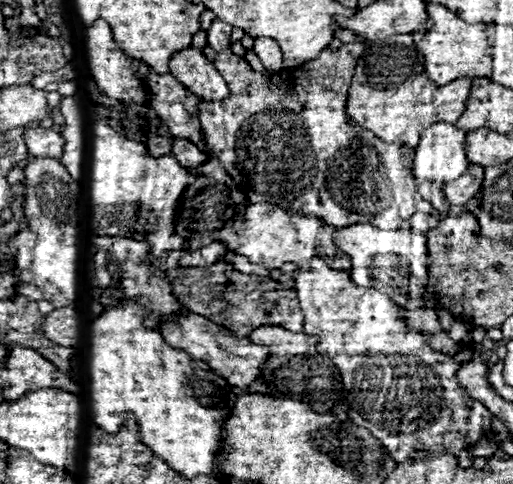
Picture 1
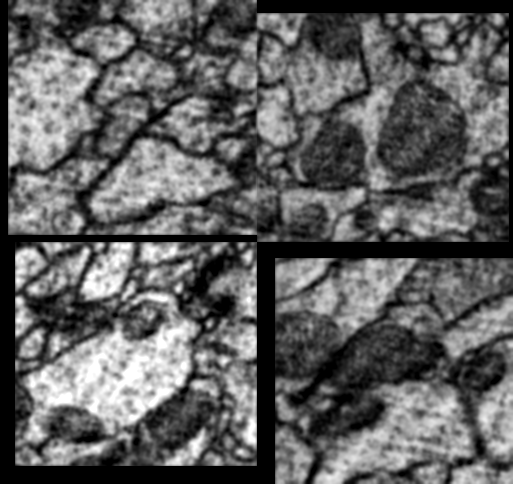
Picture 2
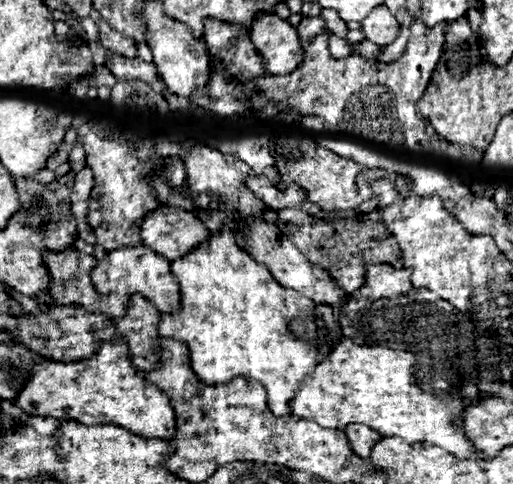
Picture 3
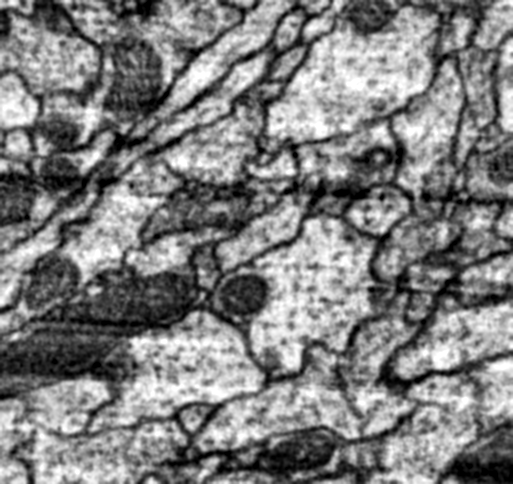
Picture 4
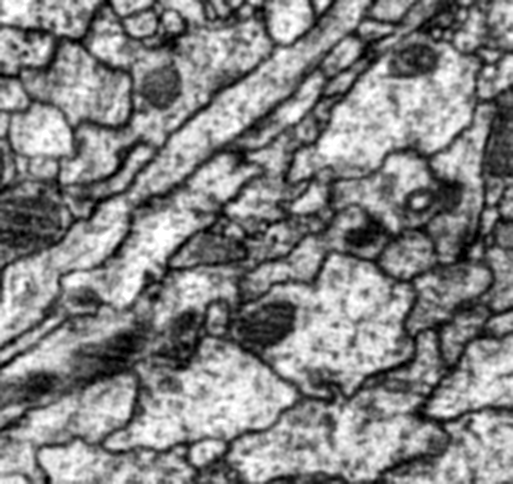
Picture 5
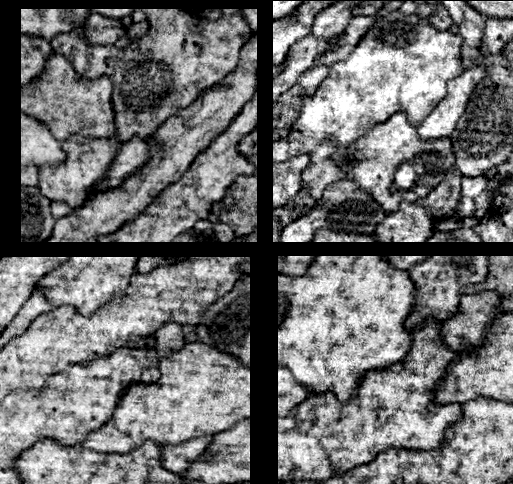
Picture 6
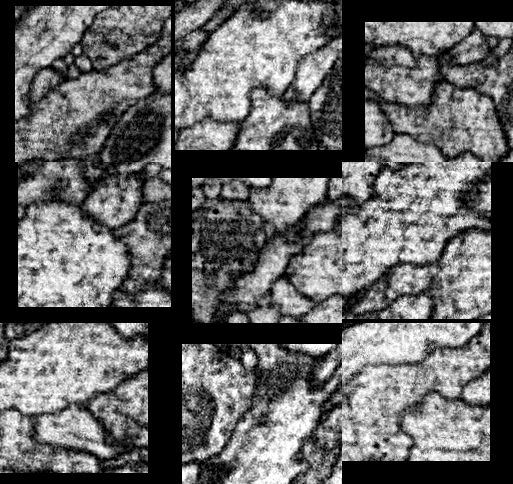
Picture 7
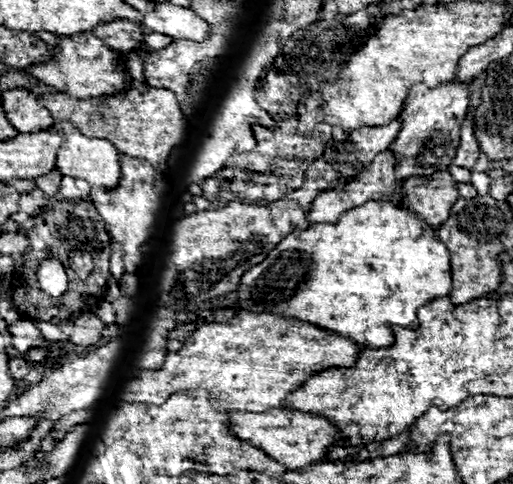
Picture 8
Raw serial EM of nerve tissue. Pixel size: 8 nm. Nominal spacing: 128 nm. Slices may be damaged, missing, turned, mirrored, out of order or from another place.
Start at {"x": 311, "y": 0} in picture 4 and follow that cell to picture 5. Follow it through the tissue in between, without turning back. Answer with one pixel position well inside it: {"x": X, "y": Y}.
{"x": 370, "y": 31}

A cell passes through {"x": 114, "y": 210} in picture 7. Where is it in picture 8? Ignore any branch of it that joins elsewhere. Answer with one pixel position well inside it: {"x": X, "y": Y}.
{"x": 429, "y": 198}

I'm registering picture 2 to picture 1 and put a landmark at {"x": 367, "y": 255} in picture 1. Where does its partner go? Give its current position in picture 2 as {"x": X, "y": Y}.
{"x": 322, "y": 219}

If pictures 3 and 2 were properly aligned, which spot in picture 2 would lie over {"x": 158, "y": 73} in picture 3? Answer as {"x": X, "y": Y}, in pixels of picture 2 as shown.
{"x": 139, "y": 276}

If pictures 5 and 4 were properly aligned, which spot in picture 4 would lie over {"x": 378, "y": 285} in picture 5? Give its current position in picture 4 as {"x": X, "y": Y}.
{"x": 363, "y": 236}

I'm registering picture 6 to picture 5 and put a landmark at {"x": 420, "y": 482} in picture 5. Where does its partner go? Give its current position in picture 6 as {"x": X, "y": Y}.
{"x": 412, "y": 476}

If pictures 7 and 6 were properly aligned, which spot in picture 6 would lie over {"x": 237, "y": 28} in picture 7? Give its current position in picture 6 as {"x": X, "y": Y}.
{"x": 386, "y": 44}

